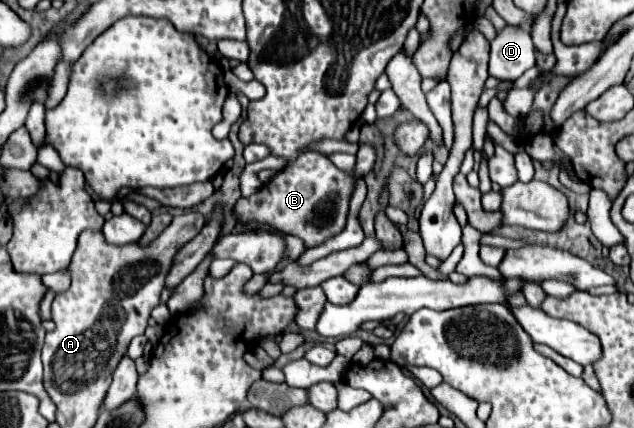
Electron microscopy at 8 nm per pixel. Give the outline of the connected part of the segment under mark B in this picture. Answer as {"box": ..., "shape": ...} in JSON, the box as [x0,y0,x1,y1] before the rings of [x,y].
{"box":[234,151,352,247],"shape":[[[308,151],[302,153],[292,165],[286,165],[270,183],[262,185],[256,195],[250,199],[240,199],[234,211],[236,217],[246,225],[268,227],[284,235],[296,235],[306,243],[306,247],[314,247],[344,229],[352,189],[352,175],[340,171],[328,157]]]}

